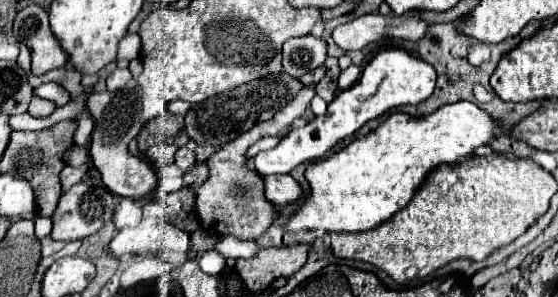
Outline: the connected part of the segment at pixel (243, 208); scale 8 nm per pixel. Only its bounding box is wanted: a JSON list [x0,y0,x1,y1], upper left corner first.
[196,88,314,240]

